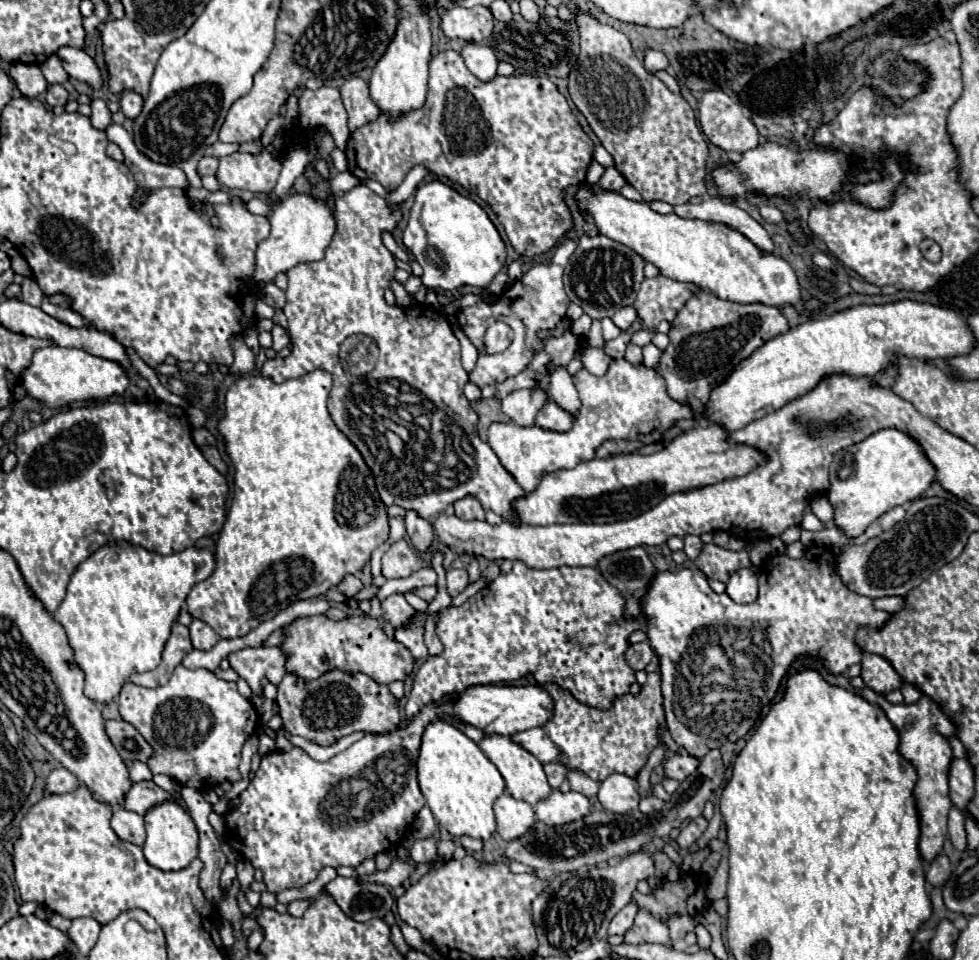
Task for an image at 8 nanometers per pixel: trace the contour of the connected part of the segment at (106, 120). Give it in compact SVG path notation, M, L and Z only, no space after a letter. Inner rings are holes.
M96 98L96 100L92 100L90 106L92 106L92 116L90 116L92 126L96 126L98 130L106 130L112 124L112 112L108 110L108 104L104 100Z

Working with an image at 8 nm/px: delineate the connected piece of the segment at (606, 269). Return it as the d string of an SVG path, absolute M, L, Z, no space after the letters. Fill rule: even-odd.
M602 234L594 238L582 236L564 270L564 288L568 298L582 306L590 318L602 320L606 316L614 316L614 312L620 308L634 304L640 282L644 280L642 268L644 260L634 250L628 250L628 246L614 242Z

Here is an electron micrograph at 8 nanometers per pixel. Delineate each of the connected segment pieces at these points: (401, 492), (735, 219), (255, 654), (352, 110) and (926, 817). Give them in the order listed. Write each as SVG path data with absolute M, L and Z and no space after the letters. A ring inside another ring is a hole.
M358 184L350 192L336 198L336 234L332 238L332 246L328 246L326 254L318 262L302 262L300 266L294 266L288 270L288 290L286 290L286 308L284 314L288 318L288 330L292 338L292 354L288 358L278 360L266 360L262 366L262 376L272 378L274 382L284 382L288 378L300 378L306 372L312 372L316 368L322 368L332 374L334 386L328 400L328 412L336 426L354 442L354 446L364 454L364 460L376 474L376 488L380 490L380 498L386 506L398 504L402 508L420 510L424 518L434 520L444 508L468 494L476 496L486 510L492 510L494 514L502 516L506 522L520 522L514 510L514 502L518 498L524 498L526 492L520 488L516 478L500 464L494 450L488 446L488 442L482 442L476 430L478 414L470 406L468 398L462 394L464 384L468 382L468 372L462 368L460 362L460 342L454 336L450 324L440 314L434 314L430 308L428 312L402 312L398 306L388 306L384 300L384 290L390 288L390 280L396 272L396 262L390 250L382 244L382 232L394 232L398 222L402 220L402 208L390 206L386 198L378 196L376 192L368 190L364 184ZM352 334L366 334L370 336L378 346L378 364L372 372L364 376L348 374L338 360L340 344L352 336ZM424 398L430 400L436 408L440 408L452 422L456 422L464 434L466 440L464 446L452 446L452 450L458 456L458 472L442 472L444 468L438 468L432 462L432 454L428 454L428 470L424 472L424 462L418 462L416 456L398 456L392 452L388 440L386 440L386 422L384 418L392 418L398 422L396 414L416 414L418 406L424 406Z
M710 198L702 204L680 204L674 208L674 214L680 218L690 218L690 220L704 220L704 222L724 222L732 228L736 228L740 234L744 234L762 254L772 254L774 252L774 242L770 234L756 222L752 220L744 210L738 206L724 202L720 198Z
M244 648L228 656L230 664L238 674L250 684L254 694L264 694L260 683L262 678L268 678L274 686L280 684L284 678L284 652L276 648Z
M350 76L344 82L344 86L340 88L340 92L342 92L346 112L348 112L350 130L356 130L356 128L372 122L382 114L382 110L370 98L368 82L362 80L360 76Z
M869 688L859 690L858 693L869 702L878 703L884 708L890 722L900 730L900 752L918 770L918 784L914 788L914 796L918 802L918 812L920 812L920 844L918 844L918 848L920 848L920 856L926 862L930 862L932 858L936 858L936 854L942 852L942 844L948 834L946 822L948 822L948 812L952 808L950 790L948 790L948 772L950 772L950 764L954 760L952 746L948 744L948 740L956 736L954 720L930 696L924 696L924 694L914 704L892 706L884 696ZM938 722L942 722L942 734L938 730Z

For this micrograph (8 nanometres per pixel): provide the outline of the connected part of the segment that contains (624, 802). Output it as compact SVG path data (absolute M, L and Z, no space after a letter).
M612 774L604 782L600 782L598 800L604 806L604 810L626 814L638 808L640 792L638 782L626 774Z

